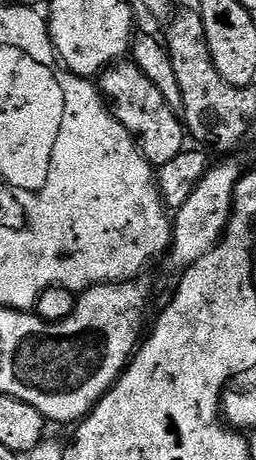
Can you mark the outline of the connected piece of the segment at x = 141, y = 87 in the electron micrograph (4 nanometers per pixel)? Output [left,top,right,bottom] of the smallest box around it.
[99,60,187,168]

